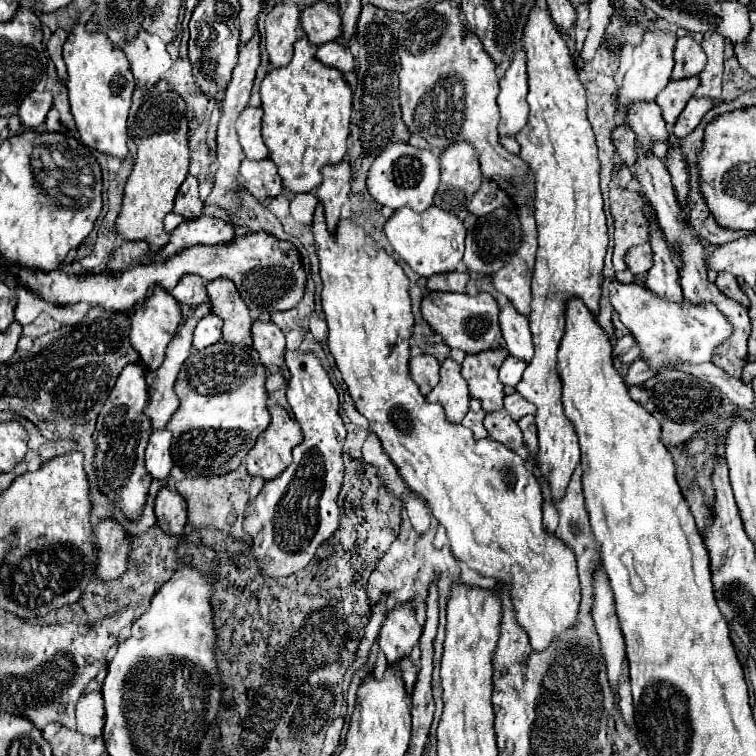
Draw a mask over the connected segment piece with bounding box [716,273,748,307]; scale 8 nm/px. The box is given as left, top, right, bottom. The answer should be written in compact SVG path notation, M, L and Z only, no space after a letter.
M718 273L716 285L718 285L718 289L722 289L722 293L726 293L726 297L732 297L732 299L736 299L742 305L748 307L748 297L746 297L746 293L742 293L742 289L740 289L740 285L738 285L734 275L730 275L730 273Z

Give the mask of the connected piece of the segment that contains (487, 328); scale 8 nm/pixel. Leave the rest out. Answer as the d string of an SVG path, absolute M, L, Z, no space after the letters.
M428 293L422 301L422 315L432 325L436 333L442 335L442 339L452 349L462 349L470 355L482 353L486 349L498 349L502 347L502 331L498 321L498 301L490 293Z

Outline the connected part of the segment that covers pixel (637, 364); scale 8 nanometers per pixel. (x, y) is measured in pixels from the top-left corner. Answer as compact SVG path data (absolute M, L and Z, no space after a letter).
M638 359L638 361L634 361L634 363L630 365L624 383L626 383L626 387L630 389L630 387L634 387L634 385L644 383L644 381L646 381L648 377L652 377L652 375L654 375L654 373L650 373L650 369L646 369L646 361Z

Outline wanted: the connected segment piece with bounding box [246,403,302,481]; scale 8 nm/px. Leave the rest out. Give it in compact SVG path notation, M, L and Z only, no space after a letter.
M276 403L268 405L272 423L258 437L256 445L246 455L250 475L260 475L266 481L278 477L292 461L292 449L302 441L302 431L288 411Z

